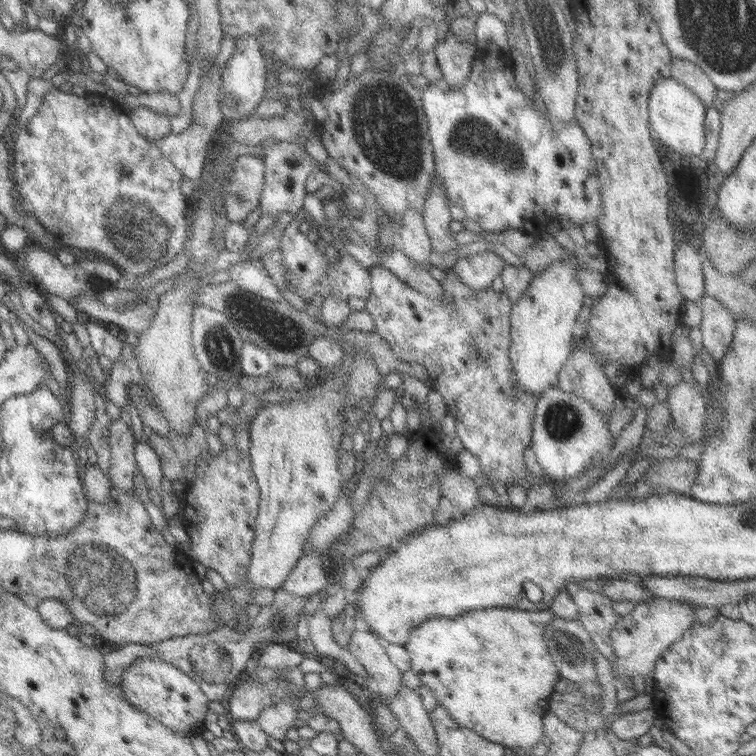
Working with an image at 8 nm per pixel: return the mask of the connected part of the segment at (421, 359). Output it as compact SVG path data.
M374 264L368 269L370 291L364 310L371 316L374 332L389 345L397 361L419 364L428 372L429 388L443 398L449 414L453 416L456 437L463 450L471 452L478 461L481 474L487 474L503 482L507 487L516 478L527 477L523 463L523 450L530 443L530 424L534 413L535 394L526 394L516 388L512 366L508 357L510 345L509 312L512 302L503 294L491 289L471 290L458 281L450 268L443 268L439 281L446 302L433 304L421 293L409 288L390 270Z

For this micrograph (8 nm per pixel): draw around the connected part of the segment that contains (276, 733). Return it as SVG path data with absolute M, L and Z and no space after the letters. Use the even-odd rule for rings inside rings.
M283 698L281 702L275 702L267 706L254 721L259 730L267 737L284 743L287 730L296 728L297 710L300 700L298 698Z

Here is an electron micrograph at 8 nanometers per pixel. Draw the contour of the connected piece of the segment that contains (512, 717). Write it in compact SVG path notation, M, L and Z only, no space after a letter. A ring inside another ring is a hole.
M482 608L455 618L430 618L409 631L403 647L409 653L410 671L431 691L437 707L447 711L455 725L475 732L488 742L510 748L517 755L524 754L543 740L542 719L559 680L544 639L544 626L553 617L549 609Z

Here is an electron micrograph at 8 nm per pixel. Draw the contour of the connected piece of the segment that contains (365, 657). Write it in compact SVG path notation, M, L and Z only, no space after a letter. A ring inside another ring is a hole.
M358 627L351 633L347 652L375 683L375 696L389 700L399 693L402 672L388 660L384 648L377 643L377 636Z

